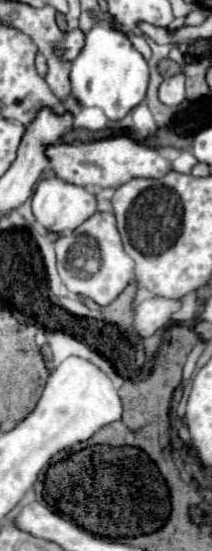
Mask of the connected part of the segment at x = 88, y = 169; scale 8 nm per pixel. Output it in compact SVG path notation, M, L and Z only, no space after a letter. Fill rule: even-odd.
M118 135L108 137L100 141L92 141L86 145L68 145L68 143L56 143L46 149L46 155L50 157L52 171L56 177L82 187L120 187L122 183L144 177L144 179L162 179L168 171L172 171L172 165L166 157L160 155L158 149L148 147L132 139L130 135Z

